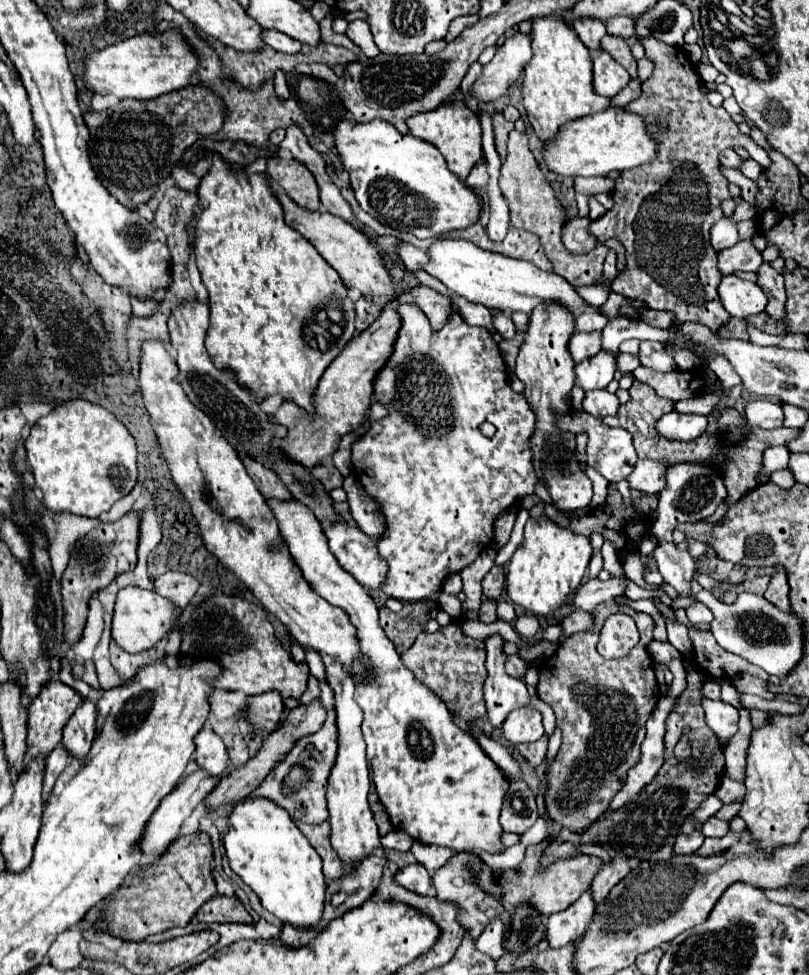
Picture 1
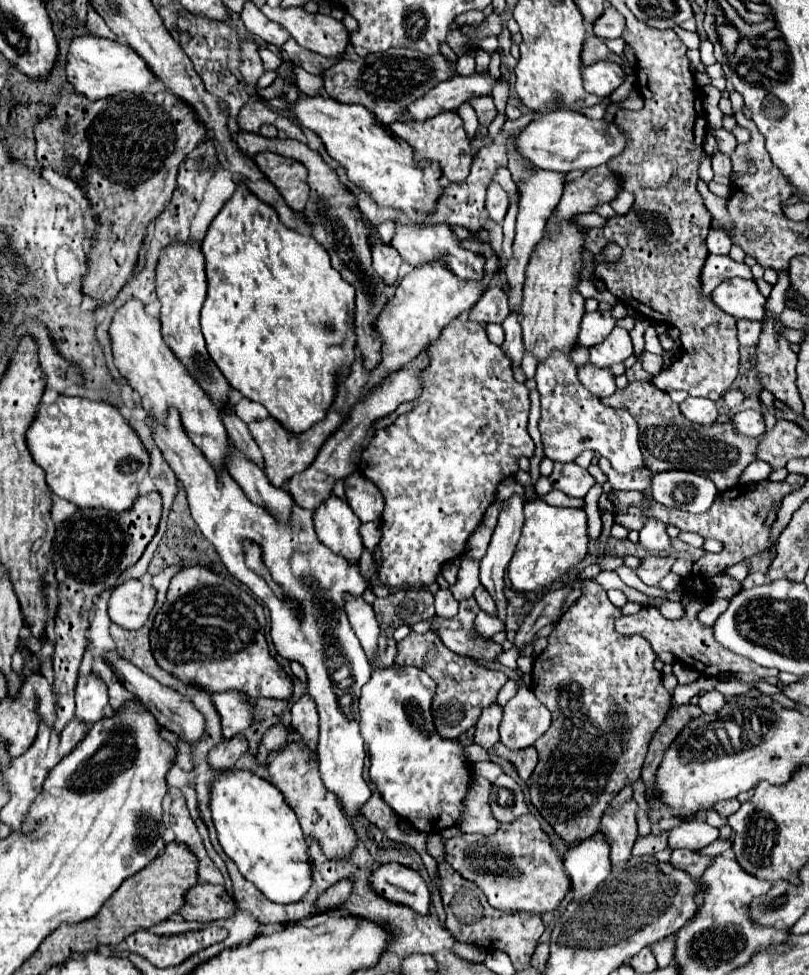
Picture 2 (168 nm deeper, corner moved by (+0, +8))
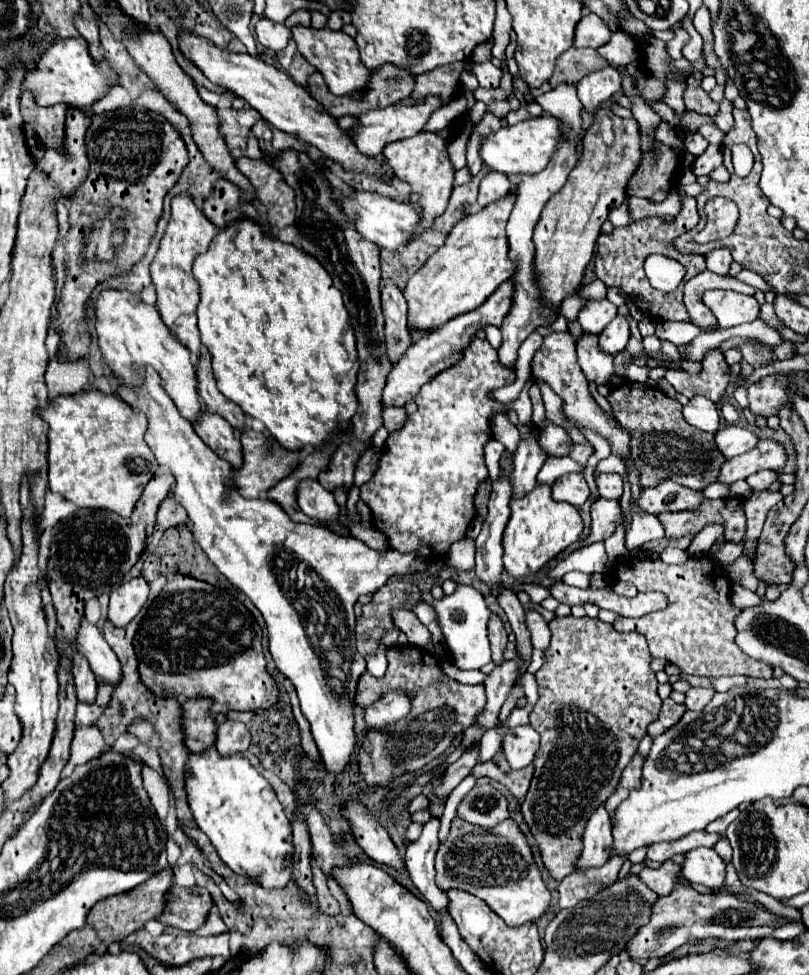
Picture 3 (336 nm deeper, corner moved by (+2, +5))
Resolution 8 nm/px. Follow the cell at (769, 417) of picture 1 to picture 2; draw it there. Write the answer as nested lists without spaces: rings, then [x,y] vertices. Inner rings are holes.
[[[743,409],[733,417],[733,427],[739,431],[739,435],[759,439],[765,433],[765,421],[759,411],[753,409]]]

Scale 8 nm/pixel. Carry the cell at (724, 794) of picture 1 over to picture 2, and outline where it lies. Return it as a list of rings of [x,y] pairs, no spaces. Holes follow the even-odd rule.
[[[729,799],[729,801],[721,801],[721,803],[717,803],[715,805],[715,811],[719,813],[719,815],[723,815],[723,817],[729,817],[729,815],[733,815],[737,809],[739,809],[739,801],[737,799]]]

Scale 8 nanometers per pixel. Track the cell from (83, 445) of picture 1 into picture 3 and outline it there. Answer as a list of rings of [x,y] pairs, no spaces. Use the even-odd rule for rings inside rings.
[[[91,390],[83,394],[53,398],[43,410],[39,410],[39,416],[49,424],[49,490],[61,494],[79,508],[101,508],[129,518],[135,510],[137,500],[143,494],[145,484],[153,478],[157,470],[157,460],[145,442],[147,420],[143,418],[143,414],[135,414],[131,406],[127,406],[115,394]]]

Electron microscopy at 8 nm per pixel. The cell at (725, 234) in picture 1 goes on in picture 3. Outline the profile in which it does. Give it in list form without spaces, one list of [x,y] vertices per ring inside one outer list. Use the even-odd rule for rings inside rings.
[[[717,248],[717,250],[713,250],[713,252],[707,254],[707,268],[711,272],[727,274],[731,262],[733,262],[733,258],[731,258],[731,252],[727,248]]]

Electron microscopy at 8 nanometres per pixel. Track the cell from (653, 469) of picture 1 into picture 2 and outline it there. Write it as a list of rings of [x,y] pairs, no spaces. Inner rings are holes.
[[[605,465],[603,467],[605,475],[607,475],[607,481],[613,489],[617,491],[643,491],[649,487],[651,483],[651,471],[649,469],[643,469],[639,473],[627,473],[627,475],[621,475],[617,473],[613,467]]]

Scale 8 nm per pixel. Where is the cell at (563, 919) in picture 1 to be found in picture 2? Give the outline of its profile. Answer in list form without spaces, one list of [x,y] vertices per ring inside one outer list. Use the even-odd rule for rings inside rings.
[[[601,829],[595,835],[591,835],[587,841],[583,841],[577,847],[573,847],[571,851],[567,851],[565,871],[571,875],[573,889],[575,889],[575,899],[579,899],[583,895],[589,895],[601,881],[605,881],[605,877],[611,871],[611,863],[609,863],[609,845],[605,843],[605,833]]]

